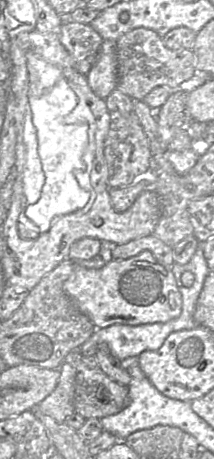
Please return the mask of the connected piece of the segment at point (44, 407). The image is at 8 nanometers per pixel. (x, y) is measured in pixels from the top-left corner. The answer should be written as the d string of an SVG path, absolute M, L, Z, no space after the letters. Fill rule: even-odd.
M66 362L60 365L59 370L60 378L56 388L36 408L57 422L65 423L75 413L76 371L72 365Z

